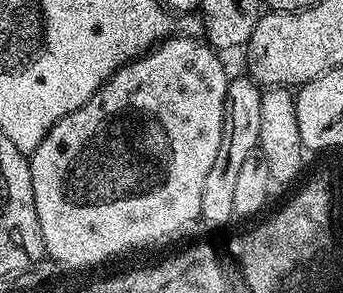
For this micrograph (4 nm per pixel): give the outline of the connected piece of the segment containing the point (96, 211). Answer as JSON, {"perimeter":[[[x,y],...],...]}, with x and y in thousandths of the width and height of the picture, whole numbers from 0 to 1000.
{"perimeter":[[[496,123],[455,150],[431,181],[388,198],[367,222],[353,222],[300,280],[207,392],[172,406],[149,447],[114,488],[114,502],[85,536],[90,584],[90,638],[102,666],[102,720],[114,734],[114,775],[125,802],[131,860],[169,908],[201,918],[259,918],[268,904],[294,904],[350,863],[376,863],[385,850],[411,850],[420,836],[446,836],[455,823],[481,823],[513,795],[528,795],[566,751],[586,737],[592,706],[592,635],[603,597],[627,560],[627,529],[638,519],[638,474],[650,474],[650,379],[656,375],[656,328],[668,294],[671,253],[656,253],[656,222],[636,184],[595,137],[560,140],[551,126]]]}

